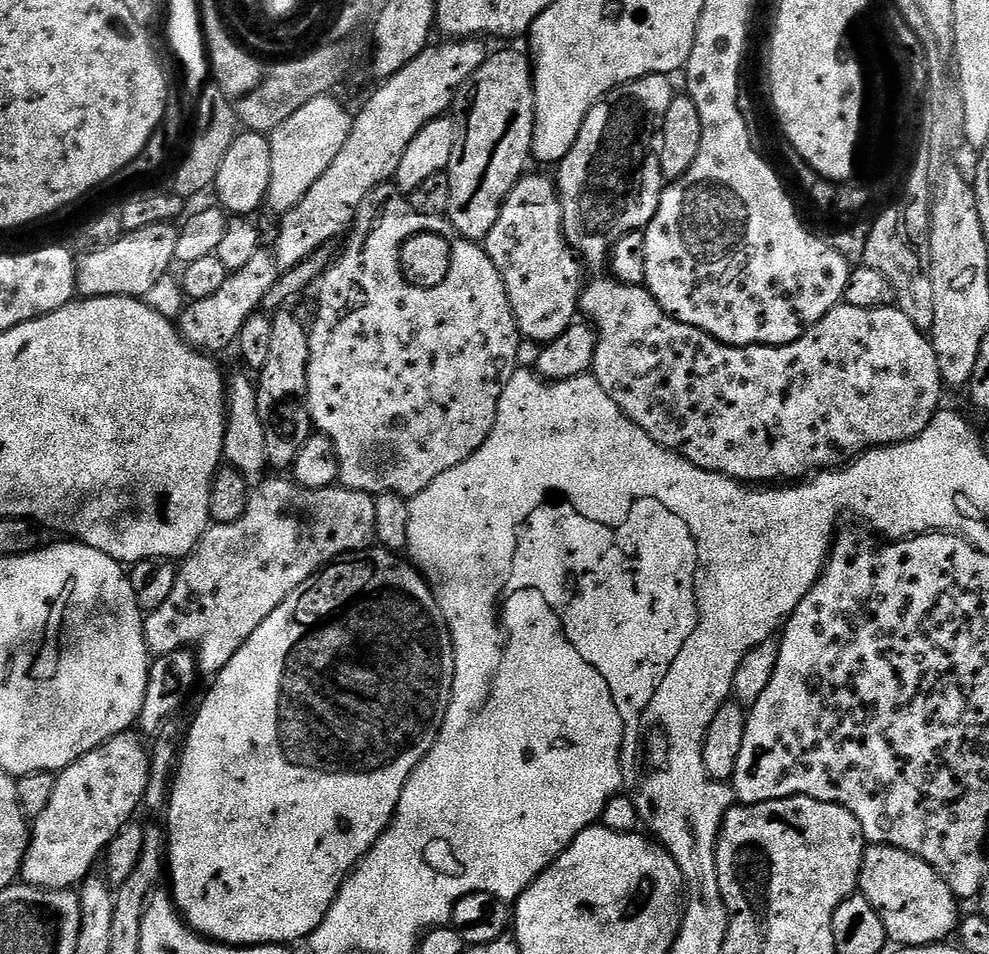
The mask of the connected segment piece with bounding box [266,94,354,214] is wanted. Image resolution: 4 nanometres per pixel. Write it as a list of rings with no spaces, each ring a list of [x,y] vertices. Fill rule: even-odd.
[[[329,94],[310,98],[310,102],[306,102],[306,106],[300,107],[294,114],[290,114],[290,118],[286,118],[286,122],[282,122],[282,126],[278,126],[270,133],[272,157],[270,158],[270,190],[266,204],[269,209],[272,207],[276,214],[289,212],[303,198],[306,190],[310,190],[310,186],[314,186],[314,182],[318,182],[318,178],[322,178],[322,174],[326,174],[330,162],[334,162],[334,158],[341,152],[342,146],[346,146],[346,138],[350,138],[353,113],[351,111],[348,113],[334,97],[335,95]]]

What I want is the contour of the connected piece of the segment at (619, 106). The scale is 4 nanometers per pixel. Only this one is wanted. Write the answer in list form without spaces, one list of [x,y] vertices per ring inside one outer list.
[[[667,75],[644,76],[631,84],[622,84],[599,100],[582,122],[578,138],[555,169],[554,183],[560,193],[561,228],[564,241],[585,265],[600,268],[609,263],[612,248],[626,234],[647,228],[648,223],[660,205],[666,181],[660,169],[660,159],[656,153],[656,141],[662,118],[670,110],[674,89]]]

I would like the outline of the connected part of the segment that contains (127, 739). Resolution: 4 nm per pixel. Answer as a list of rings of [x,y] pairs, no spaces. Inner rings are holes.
[[[129,730],[102,742],[56,776],[54,798],[30,824],[30,843],[19,879],[35,888],[75,889],[97,867],[112,839],[144,802],[150,774],[149,749]]]

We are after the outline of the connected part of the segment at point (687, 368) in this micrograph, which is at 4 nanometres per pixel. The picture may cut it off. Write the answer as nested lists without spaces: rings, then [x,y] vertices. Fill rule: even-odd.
[[[608,274],[590,281],[589,284],[587,281],[583,285],[579,311],[583,319],[590,322],[596,335],[591,375],[604,394],[611,398],[613,404],[618,405],[661,448],[677,452],[683,460],[689,460],[702,470],[716,472],[719,476],[729,476],[731,480],[737,482],[756,482],[752,480],[796,482],[821,470],[839,469],[874,448],[882,448],[886,444],[903,444],[905,440],[914,439],[919,432],[926,430],[926,426],[942,404],[940,401],[942,381],[931,339],[917,329],[914,322],[906,318],[897,306],[859,308],[841,302],[830,310],[830,314],[826,314],[826,318],[818,321],[813,328],[809,328],[802,338],[789,344],[780,344],[776,348],[768,348],[764,344],[752,344],[749,348],[736,348],[732,344],[724,344],[694,326],[678,322],[673,316],[667,316],[662,306],[658,306],[658,302],[648,292],[647,287],[622,284]]]

